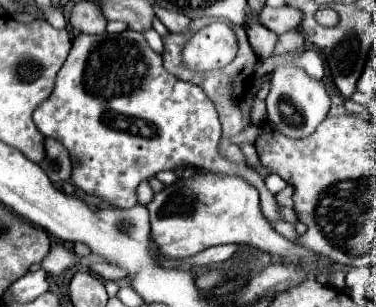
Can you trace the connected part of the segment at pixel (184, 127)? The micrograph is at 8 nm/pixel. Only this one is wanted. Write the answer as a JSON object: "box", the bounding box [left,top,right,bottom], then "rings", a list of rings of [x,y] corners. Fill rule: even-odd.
{"box":[34,31,282,222],"rings":[[[124,31],[118,35],[78,35],[72,41],[70,55],[56,77],[52,95],[34,111],[34,123],[42,135],[60,141],[72,159],[78,159],[78,167],[72,169],[70,181],[88,195],[96,195],[106,203],[128,209],[138,203],[136,187],[140,181],[154,177],[160,171],[174,171],[182,165],[194,165],[214,173],[240,173],[250,185],[258,189],[260,206],[265,218],[272,222],[282,219],[275,195],[268,191],[264,179],[250,171],[250,167],[238,167],[218,155],[220,119],[204,95],[204,91],[192,83],[180,81],[162,67],[162,57],[154,53],[144,35],[138,31]],[[132,77],[142,77],[140,85],[132,89]]]}

